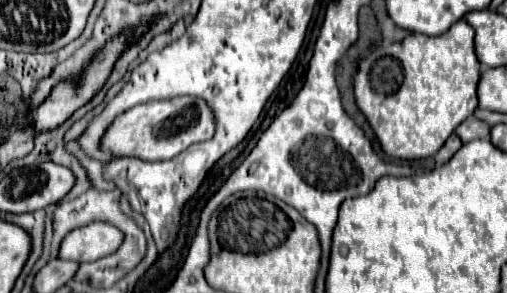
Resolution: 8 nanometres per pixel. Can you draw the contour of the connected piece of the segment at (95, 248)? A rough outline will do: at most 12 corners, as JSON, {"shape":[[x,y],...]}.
{"shape":[[105,222],[71,230],[59,260],[95,262],[121,246],[121,232]]}

